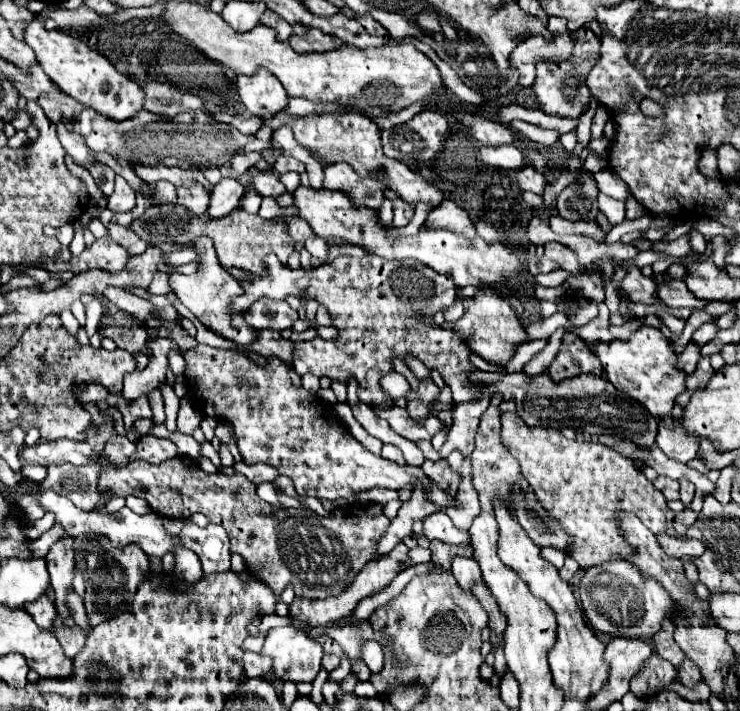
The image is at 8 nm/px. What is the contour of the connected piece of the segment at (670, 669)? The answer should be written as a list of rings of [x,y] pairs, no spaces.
[[[653,653],[641,667],[641,671],[635,675],[635,679],[631,679],[631,691],[645,691],[649,689],[661,689],[665,685],[669,685],[675,677],[675,667],[665,661],[663,657],[659,657],[657,653]]]

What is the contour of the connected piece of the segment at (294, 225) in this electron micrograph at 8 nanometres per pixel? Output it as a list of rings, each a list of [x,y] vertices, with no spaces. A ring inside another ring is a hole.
[[[285,217],[285,219],[289,219],[287,227],[289,227],[289,233],[295,241],[303,241],[311,235],[311,227],[303,219],[297,219],[297,217]]]

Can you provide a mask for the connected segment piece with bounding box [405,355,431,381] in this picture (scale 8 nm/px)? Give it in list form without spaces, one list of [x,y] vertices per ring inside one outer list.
[[[408,355],[405,359],[406,365],[414,373],[414,375],[422,381],[431,376],[430,370],[418,359]]]

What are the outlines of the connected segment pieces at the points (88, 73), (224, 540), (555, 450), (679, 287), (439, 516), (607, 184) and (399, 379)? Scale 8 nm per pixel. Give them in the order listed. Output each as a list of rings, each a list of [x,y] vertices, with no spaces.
[[[29,23],[23,31],[23,41],[35,51],[37,63],[41,69],[73,99],[79,103],[93,107],[95,111],[107,115],[113,121],[123,121],[133,117],[139,109],[143,109],[143,91],[137,83],[121,75],[101,53],[89,49],[87,43],[63,33],[49,31],[43,23]]]
[[[185,521],[181,533],[183,547],[189,547],[197,553],[205,575],[223,573],[231,565],[231,549],[229,549],[229,535],[221,525],[209,523],[205,529],[197,527],[193,521]]]
[[[503,413],[501,415],[501,443],[507,447],[507,451],[519,461],[523,477],[533,485],[535,495],[539,497],[541,505],[551,513],[551,517],[567,531],[573,535],[571,543],[571,557],[583,567],[589,569],[593,565],[603,565],[609,559],[623,559],[631,555],[631,547],[623,543],[619,523],[615,523],[615,511],[631,511],[635,513],[655,535],[667,531],[665,525],[673,523],[675,513],[667,507],[667,501],[659,489],[643,475],[643,471],[627,457],[617,453],[615,449],[593,443],[593,441],[577,441],[577,439],[567,439],[559,435],[559,431],[549,429],[549,427],[529,427],[517,413]]]
[[[671,279],[667,285],[657,283],[657,297],[667,305],[667,307],[693,307],[701,309],[707,305],[707,301],[695,299],[687,287],[683,287],[681,279]]]
[[[443,511],[431,513],[431,515],[427,515],[427,517],[423,519],[423,535],[425,535],[429,541],[439,539],[439,541],[451,543],[451,545],[471,543],[469,533],[457,529]]]
[[[605,169],[605,171],[595,173],[595,179],[597,179],[597,183],[599,183],[599,191],[601,191],[601,193],[607,193],[609,197],[619,199],[619,201],[627,201],[627,197],[629,197],[627,185],[625,185],[623,179],[619,179],[619,175],[615,175],[611,169]]]
[[[389,373],[389,375],[381,377],[381,387],[391,397],[405,397],[407,385],[409,385],[409,381],[399,373]]]

